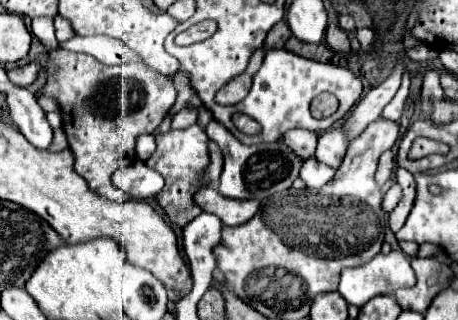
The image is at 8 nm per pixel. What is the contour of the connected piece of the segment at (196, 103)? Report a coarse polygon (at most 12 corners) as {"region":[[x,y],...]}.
{"region":[[169,75],[177,89],[177,101],[169,115],[183,107],[201,107],[201,99],[191,91],[187,75]]}

